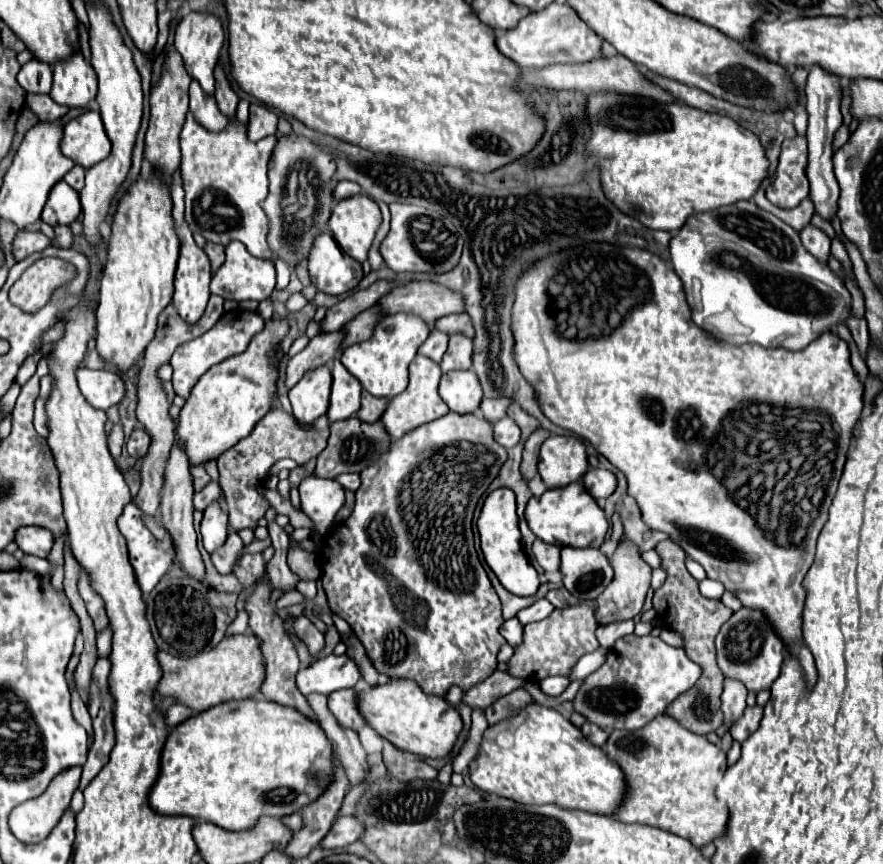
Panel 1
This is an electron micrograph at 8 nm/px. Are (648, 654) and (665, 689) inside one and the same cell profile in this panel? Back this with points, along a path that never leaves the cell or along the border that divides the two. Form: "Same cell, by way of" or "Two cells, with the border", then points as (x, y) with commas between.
Same cell, by way of (655, 673)

